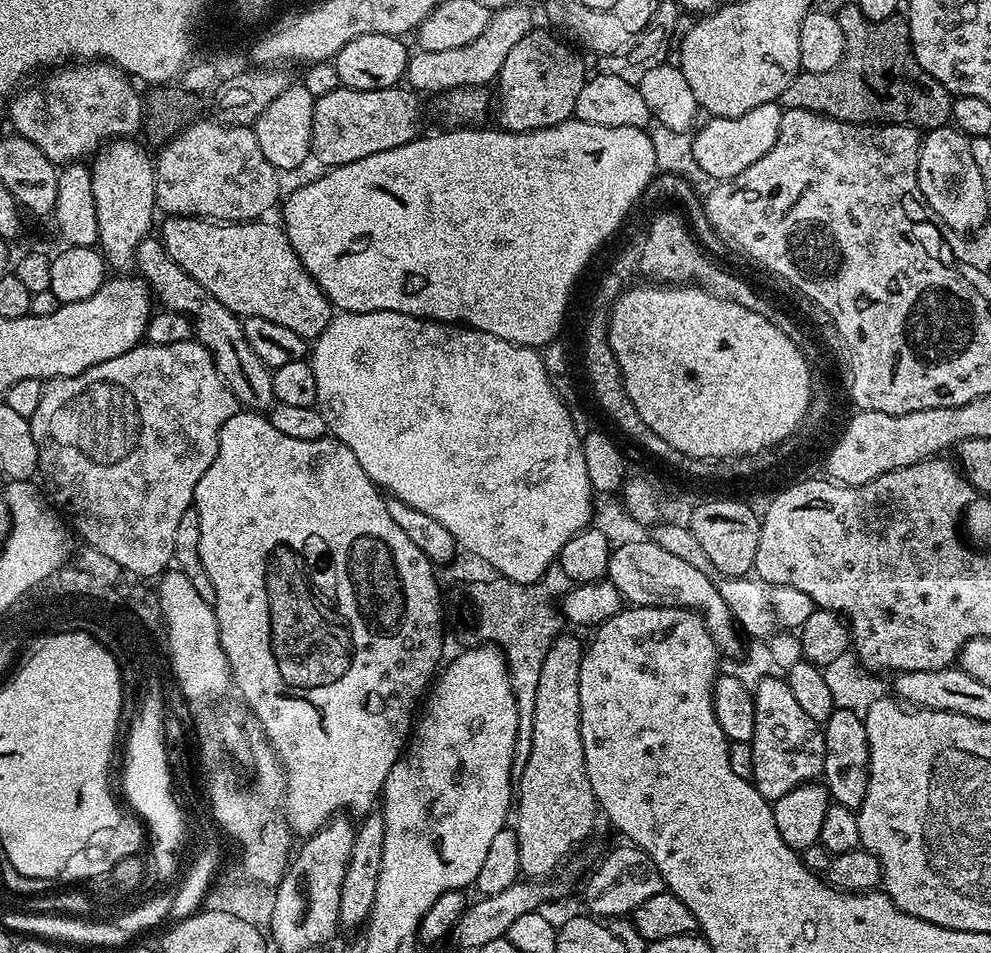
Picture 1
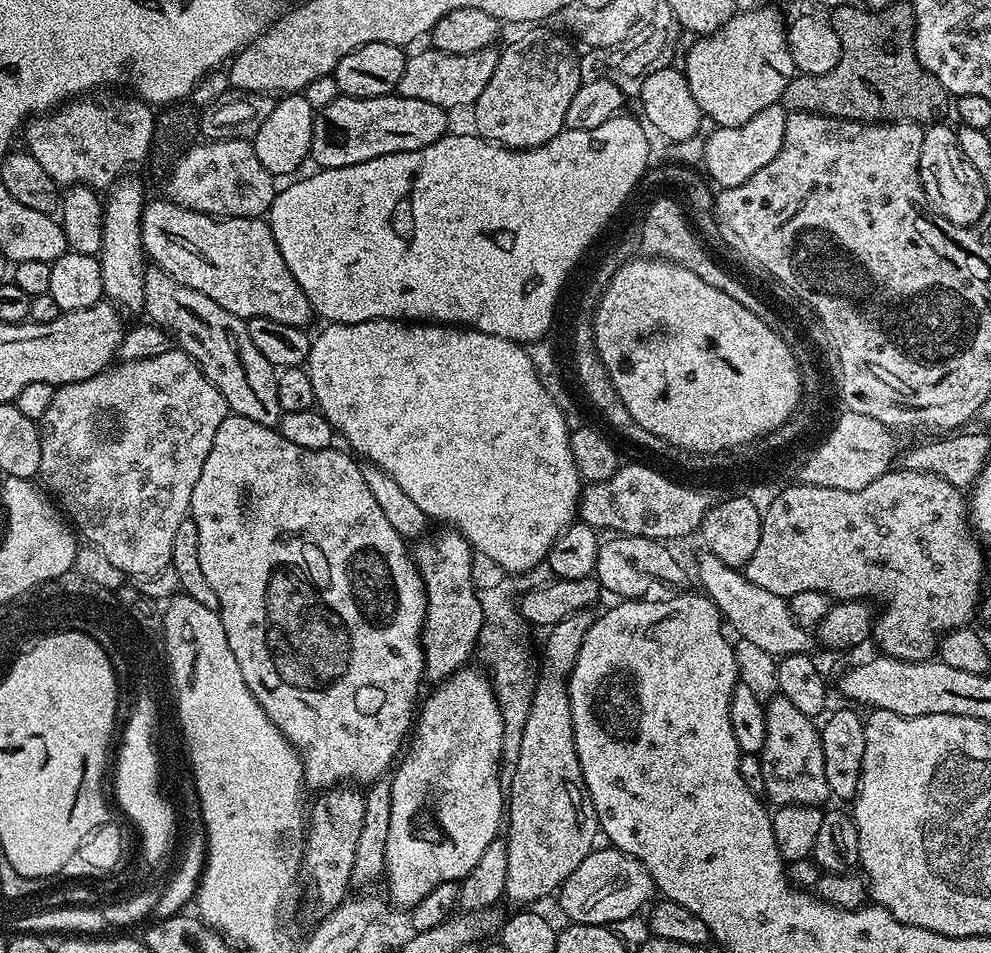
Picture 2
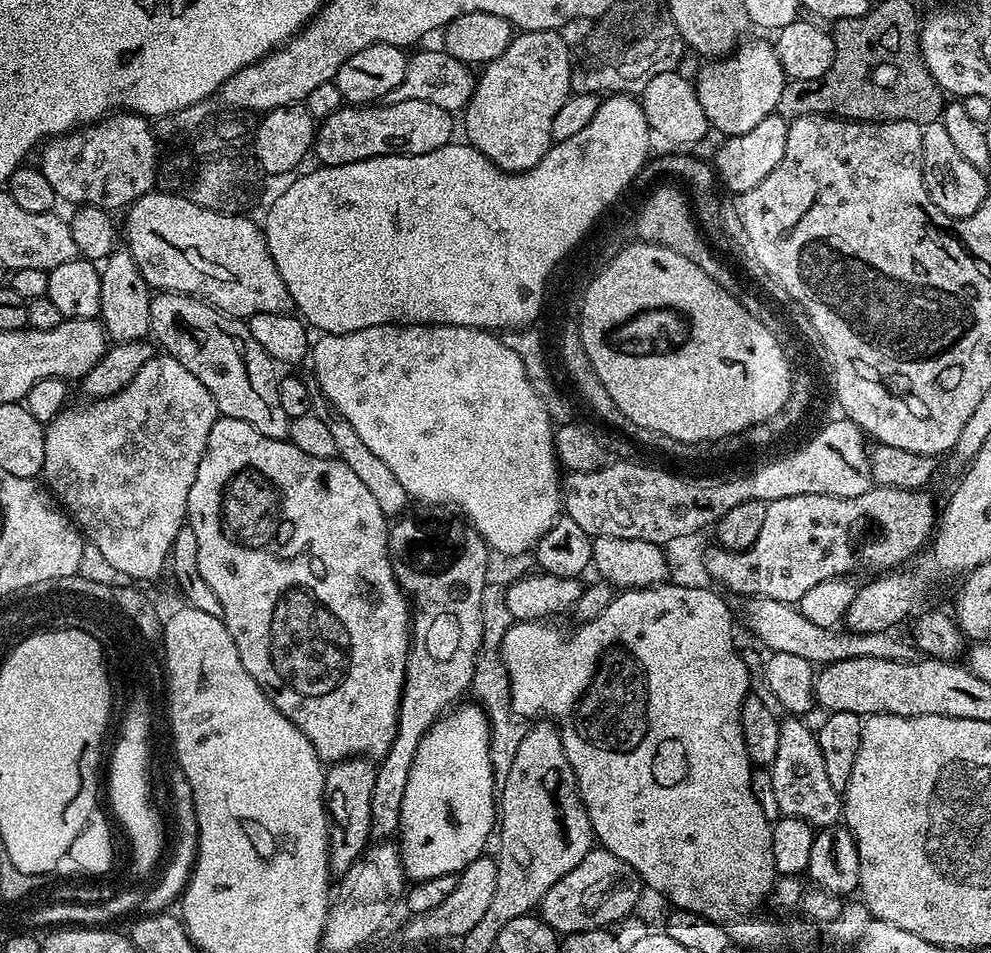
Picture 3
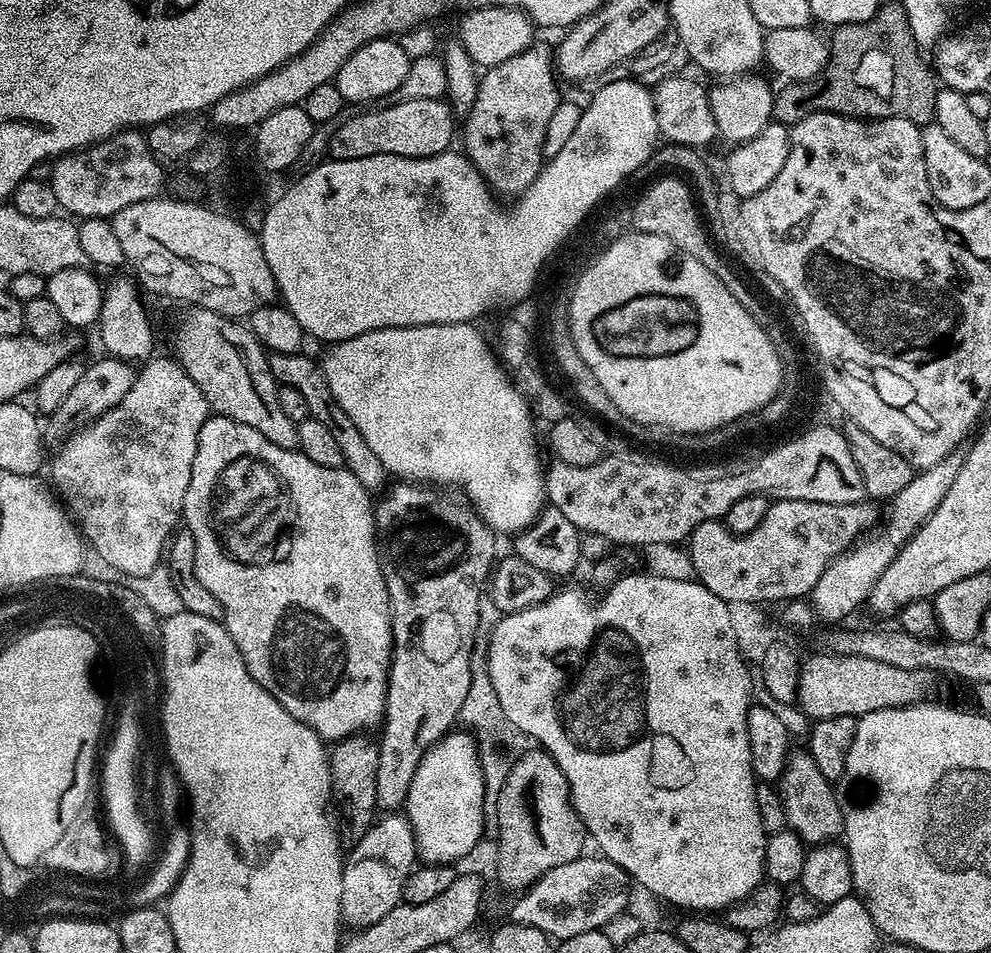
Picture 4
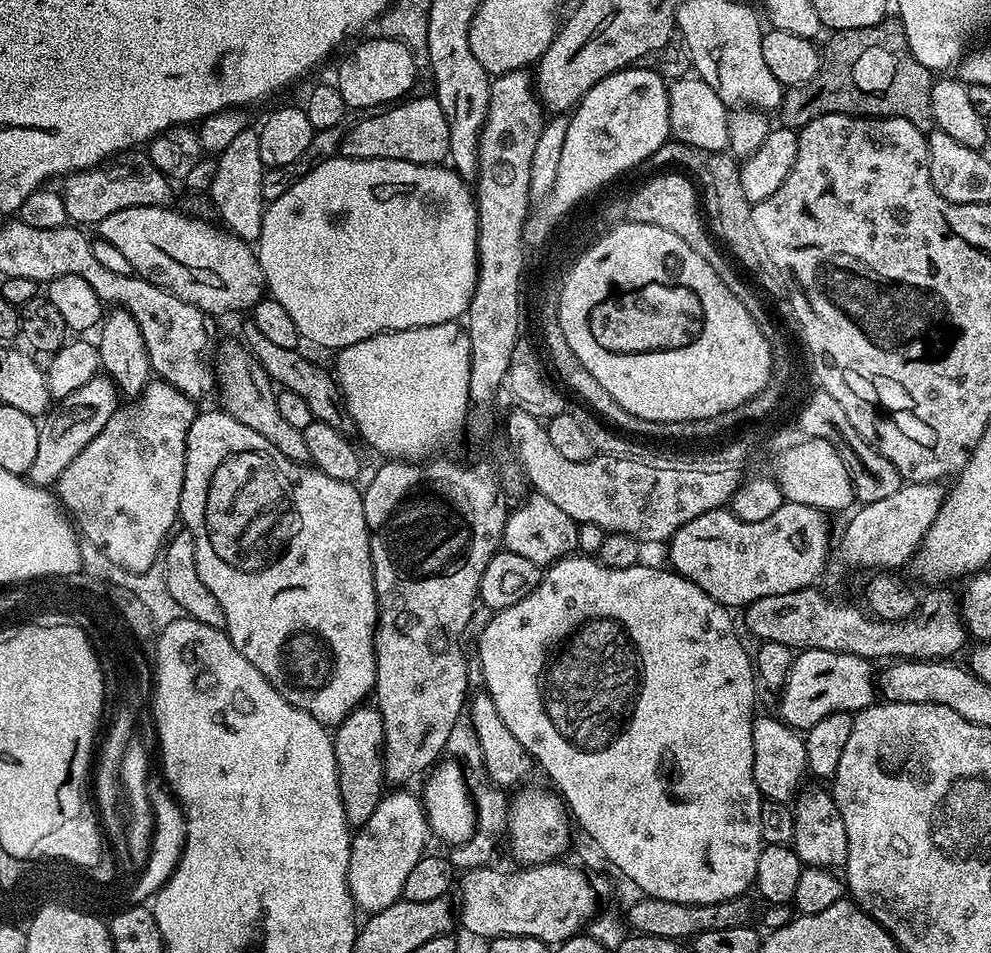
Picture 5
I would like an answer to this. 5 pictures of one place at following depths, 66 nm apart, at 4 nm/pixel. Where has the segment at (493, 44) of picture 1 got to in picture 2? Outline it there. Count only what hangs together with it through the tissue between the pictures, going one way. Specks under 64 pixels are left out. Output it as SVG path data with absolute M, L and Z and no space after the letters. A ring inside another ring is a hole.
M431 46L425 48L425 52L416 52L413 56L411 53L405 59L402 78L398 78L395 95L434 102L434 106L445 110L466 106L468 108L476 103L476 99L490 81L501 51L499 47L493 46L474 50L474 54L446 54Z

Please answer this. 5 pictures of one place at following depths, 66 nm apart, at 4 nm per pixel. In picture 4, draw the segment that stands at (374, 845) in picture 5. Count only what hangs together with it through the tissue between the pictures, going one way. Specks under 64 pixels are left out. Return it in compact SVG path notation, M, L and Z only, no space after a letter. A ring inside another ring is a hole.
M404 814L381 815L351 848L352 853L349 851L344 861L340 919L352 930L359 930L374 926L374 922L386 918L386 914L403 901L404 883L412 869L417 867L418 857L416 839Z

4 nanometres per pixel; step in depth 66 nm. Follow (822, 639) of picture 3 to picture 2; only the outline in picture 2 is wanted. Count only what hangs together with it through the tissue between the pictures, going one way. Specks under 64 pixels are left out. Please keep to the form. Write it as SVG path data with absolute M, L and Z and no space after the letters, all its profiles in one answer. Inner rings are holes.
M699 551L695 555L695 570L701 584L699 587L718 606L721 617L731 629L733 627L736 630L737 637L755 643L778 658L790 653L806 654L811 644L814 644L811 633L793 618L785 597L772 594L770 590L750 582L743 571L722 562L713 552Z

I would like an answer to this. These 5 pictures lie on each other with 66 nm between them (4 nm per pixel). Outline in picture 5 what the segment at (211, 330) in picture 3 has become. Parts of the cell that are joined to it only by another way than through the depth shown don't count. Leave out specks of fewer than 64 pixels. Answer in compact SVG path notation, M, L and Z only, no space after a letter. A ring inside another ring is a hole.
M239 339L236 340L228 340L224 345L221 343L214 356L214 380L218 385L218 392L220 388L219 407L238 422L242 422L242 426L250 426L250 430L258 430L258 434L262 434L266 442L274 446L274 450L286 454L286 458L297 462L307 461L308 451L304 433L290 426L290 422L286 422L286 418L278 414L277 389L272 379L268 377L264 367L256 361L247 344Z

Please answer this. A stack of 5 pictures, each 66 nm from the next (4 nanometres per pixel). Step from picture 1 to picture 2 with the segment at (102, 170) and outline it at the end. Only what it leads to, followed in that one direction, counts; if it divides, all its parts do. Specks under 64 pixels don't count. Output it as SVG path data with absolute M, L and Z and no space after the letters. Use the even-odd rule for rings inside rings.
M125 174L112 185L107 196L103 201L104 229L98 253L104 295L116 305L117 309L125 313L128 311L140 314L144 310L144 269L146 267L140 219L144 213L146 195L144 196L143 186L132 177L132 174Z

